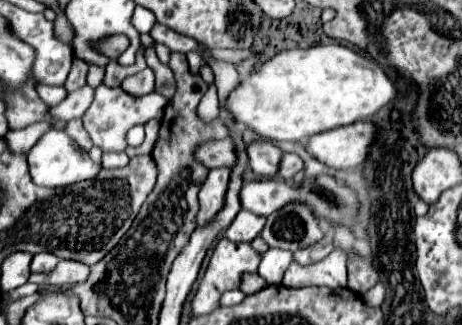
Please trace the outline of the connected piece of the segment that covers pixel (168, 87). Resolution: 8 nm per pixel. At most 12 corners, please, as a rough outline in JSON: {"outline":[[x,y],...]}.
{"outline":[[145,49],[147,65],[155,71],[155,91],[171,99],[177,89],[173,71]]}

